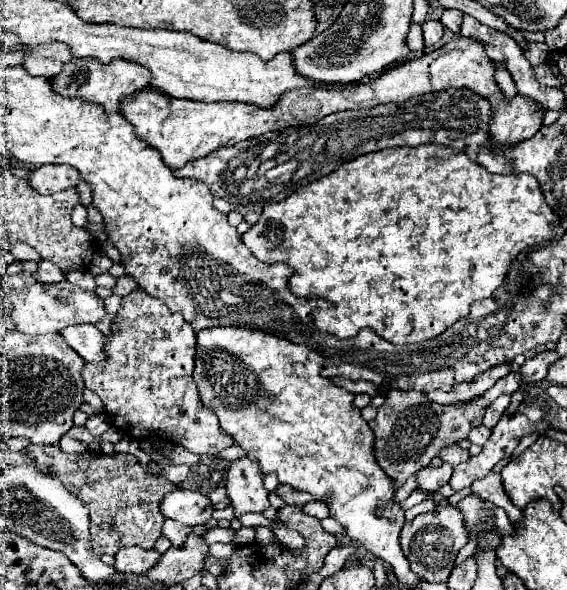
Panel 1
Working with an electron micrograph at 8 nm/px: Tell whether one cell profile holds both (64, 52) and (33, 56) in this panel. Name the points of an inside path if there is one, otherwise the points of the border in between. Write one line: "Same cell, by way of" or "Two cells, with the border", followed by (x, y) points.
Same cell, by way of (53, 52)

